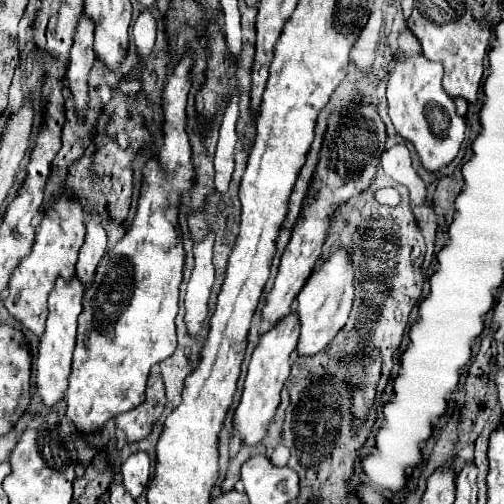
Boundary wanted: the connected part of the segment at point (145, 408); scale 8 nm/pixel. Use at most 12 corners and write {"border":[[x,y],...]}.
{"border":[[149,375],[145,401],[115,417],[127,441],[141,441],[163,413],[163,379]]}

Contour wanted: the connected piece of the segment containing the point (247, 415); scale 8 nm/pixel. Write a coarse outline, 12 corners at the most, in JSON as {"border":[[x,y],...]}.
{"border":[[297,313],[269,327],[251,355],[235,429],[257,445],[281,401],[297,347]]}

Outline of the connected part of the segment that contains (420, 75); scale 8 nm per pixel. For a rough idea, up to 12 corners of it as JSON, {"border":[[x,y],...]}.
{"border":[[399,53],[389,117],[431,173],[457,157],[465,119],[441,63]]}

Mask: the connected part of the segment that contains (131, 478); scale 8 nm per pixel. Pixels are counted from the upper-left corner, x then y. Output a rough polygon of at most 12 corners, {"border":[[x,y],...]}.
{"border":[[133,453],[123,465],[123,485],[139,497],[149,483],[147,453]]}

